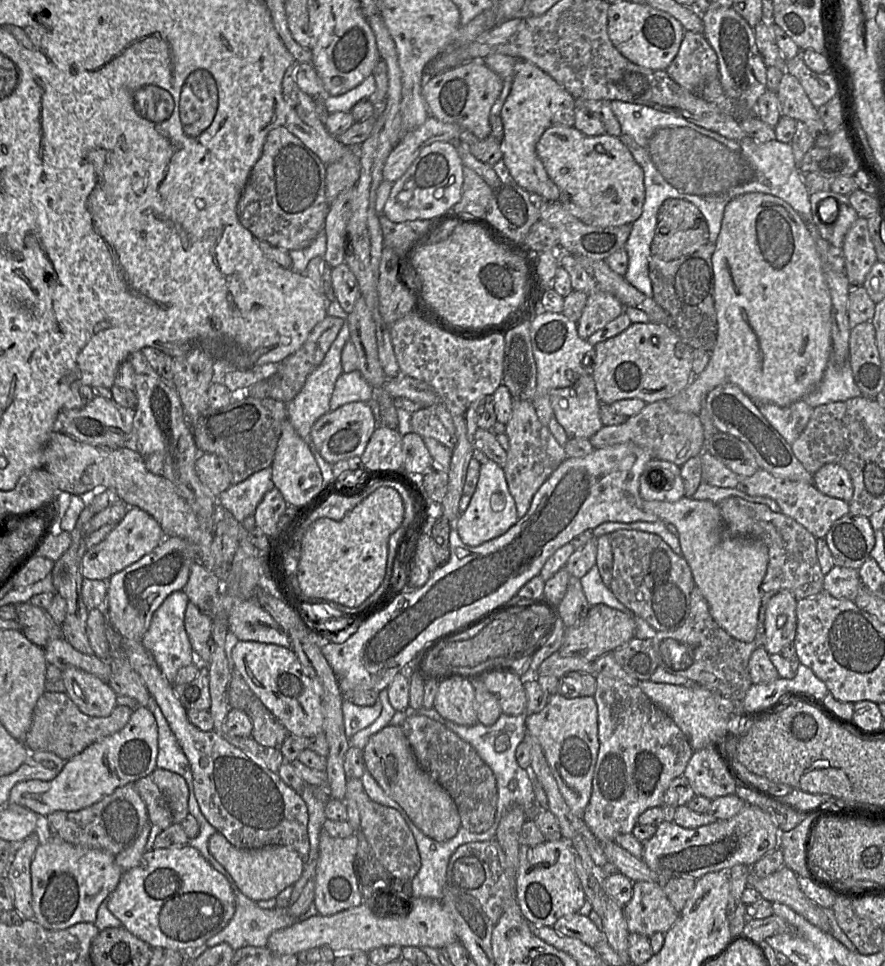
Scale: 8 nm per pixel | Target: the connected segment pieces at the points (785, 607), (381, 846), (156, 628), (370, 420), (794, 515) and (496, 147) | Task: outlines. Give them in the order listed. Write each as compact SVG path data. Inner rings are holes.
M787 590L773 595L765 613L763 648L768 654L780 654L781 650L792 644L797 627L797 599Z
M347 779L344 802L354 801L360 817L359 831L368 841L376 859L395 879L411 881L421 866L418 847L406 818L396 809L378 804L365 792L360 779Z
M183 590L170 594L154 612L150 626L141 641L153 656L163 675L173 685L179 669L194 663L194 658L191 656L193 649L184 625L188 602L189 598Z
M352 402L320 417L312 426L311 440L322 458L333 465L341 460L360 457L375 429L376 422L368 403Z
M763 469L757 470L749 477L739 477L736 488L751 496L773 499L779 505L782 514L801 524L816 539L824 538L833 523L849 513L849 502L821 493L812 483L776 477Z
M492 114L489 117L490 134L485 139L476 137L468 130L463 130L458 141L481 162L494 166L502 158L501 144L503 141L503 123L501 117Z

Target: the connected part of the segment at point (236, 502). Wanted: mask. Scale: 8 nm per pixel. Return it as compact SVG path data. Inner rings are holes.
M267 467L232 485L217 496L218 504L239 523L253 516L264 495L275 487L271 473L271 467Z

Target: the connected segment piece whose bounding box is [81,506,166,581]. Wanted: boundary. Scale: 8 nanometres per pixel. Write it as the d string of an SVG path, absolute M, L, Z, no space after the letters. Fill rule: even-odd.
M128 506L125 517L96 546L86 550L81 563L84 578L107 581L117 572L150 553L166 538L160 524L147 512Z

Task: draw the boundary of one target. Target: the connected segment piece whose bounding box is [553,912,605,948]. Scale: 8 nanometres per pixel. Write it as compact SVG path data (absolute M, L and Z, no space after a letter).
M579 912L561 917L555 922L553 928L558 933L577 938L592 948L605 939L603 931L597 928L589 916Z

